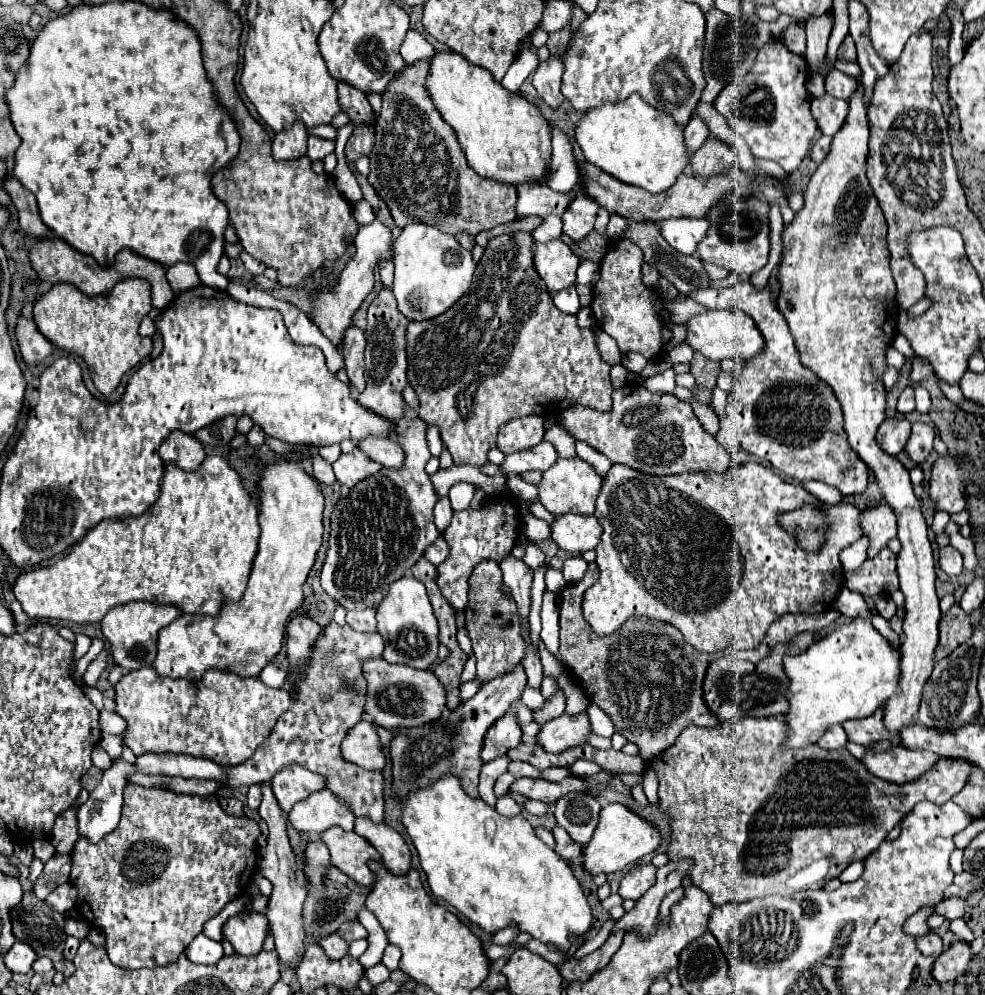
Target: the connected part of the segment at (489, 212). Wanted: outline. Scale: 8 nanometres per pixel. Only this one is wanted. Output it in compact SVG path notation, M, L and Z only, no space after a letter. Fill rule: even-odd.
M418 61L414 65L404 67L404 71L398 73L388 83L382 95L382 113L374 121L374 147L368 153L370 159L368 183L376 189L378 197L386 201L396 227L404 227L412 221L420 221L426 225L436 225L440 231L448 235L468 233L476 237L481 231L514 221L516 219L514 187L492 179L484 179L474 169L468 167L464 151L458 145L456 133L448 123L444 123L444 119L440 117L440 113L436 111L432 99L424 89L426 75L428 75L428 63Z

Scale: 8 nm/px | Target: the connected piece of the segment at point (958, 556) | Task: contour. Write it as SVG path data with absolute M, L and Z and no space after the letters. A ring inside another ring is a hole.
M950 545L938 551L938 565L946 575L960 575L962 573L962 553Z

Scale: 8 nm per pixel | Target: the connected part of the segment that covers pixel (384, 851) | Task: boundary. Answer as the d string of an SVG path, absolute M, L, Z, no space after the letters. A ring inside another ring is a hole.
M358 817L354 831L364 837L380 855L382 863L396 875L402 875L410 869L410 849L392 827L384 823L372 823L366 817Z

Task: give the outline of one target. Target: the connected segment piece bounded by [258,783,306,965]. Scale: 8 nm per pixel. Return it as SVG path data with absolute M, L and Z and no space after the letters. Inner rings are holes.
M270 783L262 785L262 803L258 807L260 817L266 821L270 835L268 835L268 845L264 849L260 849L260 871L262 875L272 883L272 895L268 897L268 925L270 925L270 933L274 935L274 945L278 951L278 957L286 963L298 965L302 961L302 939L304 939L304 927L302 927L302 903L306 899L306 889L298 883L298 859L288 843L288 835L286 835L286 819L284 813L270 789Z

